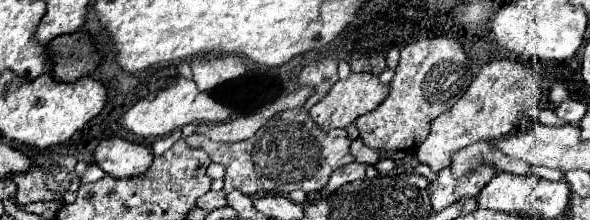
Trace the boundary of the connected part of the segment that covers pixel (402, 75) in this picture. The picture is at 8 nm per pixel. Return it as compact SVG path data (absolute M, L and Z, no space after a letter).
M427 38L401 50L397 74L391 80L389 96L371 112L355 120L361 140L369 148L407 150L417 148L429 136L429 122L453 108L473 80L469 60L453 38Z

